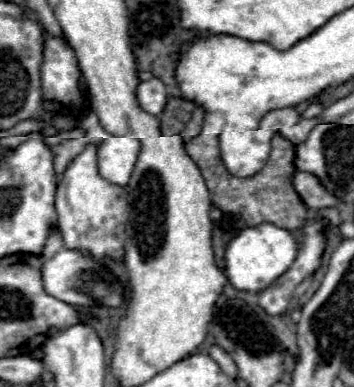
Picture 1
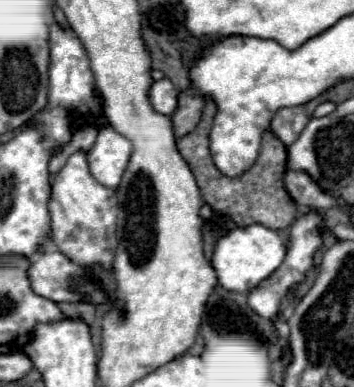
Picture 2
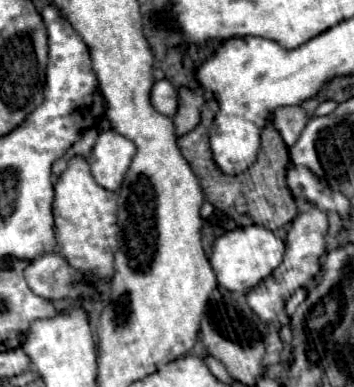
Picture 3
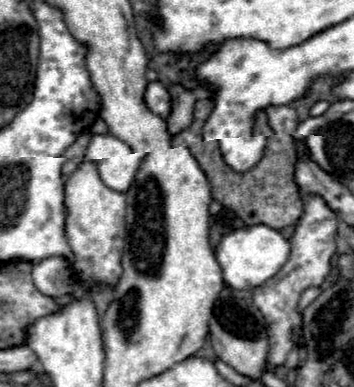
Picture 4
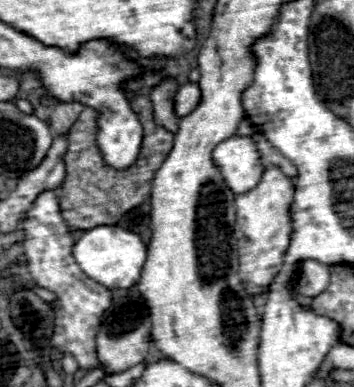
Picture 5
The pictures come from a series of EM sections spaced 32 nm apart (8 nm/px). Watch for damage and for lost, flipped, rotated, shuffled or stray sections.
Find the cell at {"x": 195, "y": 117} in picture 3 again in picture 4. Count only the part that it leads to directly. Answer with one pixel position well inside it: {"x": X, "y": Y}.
{"x": 183, "y": 101}

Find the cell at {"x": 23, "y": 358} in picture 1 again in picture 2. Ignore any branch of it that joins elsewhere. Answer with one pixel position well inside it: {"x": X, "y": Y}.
{"x": 10, "y": 367}

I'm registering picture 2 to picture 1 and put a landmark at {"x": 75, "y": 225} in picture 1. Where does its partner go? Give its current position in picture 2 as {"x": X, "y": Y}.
{"x": 65, "y": 225}

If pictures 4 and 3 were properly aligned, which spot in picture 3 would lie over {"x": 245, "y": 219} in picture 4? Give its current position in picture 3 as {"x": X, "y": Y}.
{"x": 237, "y": 220}

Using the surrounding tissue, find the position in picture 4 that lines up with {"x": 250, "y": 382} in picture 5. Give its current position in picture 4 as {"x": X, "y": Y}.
{"x": 111, "y": 381}

